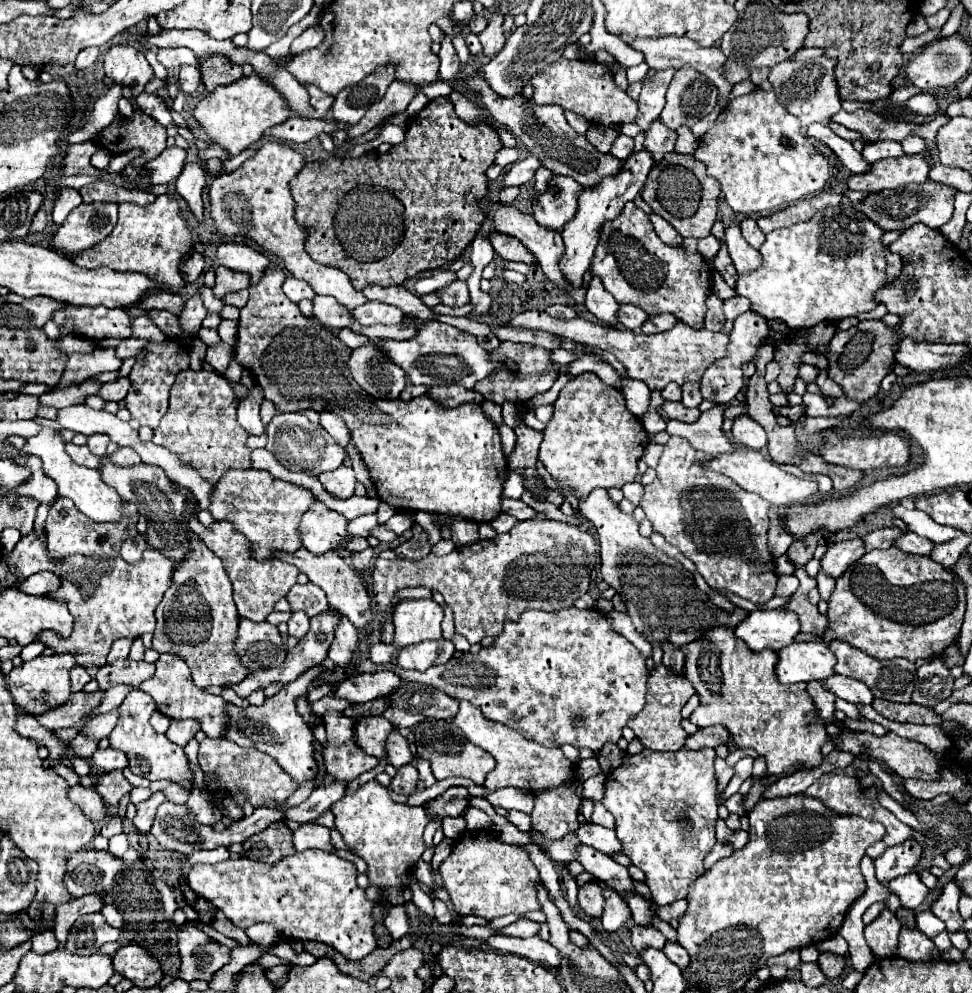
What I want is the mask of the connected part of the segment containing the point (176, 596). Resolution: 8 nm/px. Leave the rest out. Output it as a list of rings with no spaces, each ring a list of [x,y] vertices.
[[[190,532],[188,552],[180,560],[180,566],[172,578],[172,586],[166,590],[162,602],[156,608],[152,648],[156,652],[172,652],[182,656],[188,662],[192,680],[198,688],[238,684],[248,676],[248,670],[240,664],[234,652],[236,628],[238,612],[232,600],[232,584],[222,568],[222,560]]]

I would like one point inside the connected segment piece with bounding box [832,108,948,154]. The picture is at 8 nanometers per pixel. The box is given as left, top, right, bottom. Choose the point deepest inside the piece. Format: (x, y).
(873, 127)

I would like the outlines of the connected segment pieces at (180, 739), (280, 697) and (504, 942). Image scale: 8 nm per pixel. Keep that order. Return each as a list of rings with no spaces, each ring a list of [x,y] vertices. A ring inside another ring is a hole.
[[[172,720],[166,736],[174,738],[178,746],[186,746],[188,740],[192,740],[198,730],[200,730],[200,724],[196,720]]]
[[[324,666],[310,668],[308,672],[302,672],[294,682],[286,684],[278,694],[264,700],[262,706],[248,706],[240,708],[230,702],[228,704],[228,716],[232,716],[232,728],[228,728],[228,740],[236,742],[244,748],[258,748],[272,756],[296,782],[306,782],[316,778],[318,766],[314,760],[314,734],[308,728],[308,724],[300,718],[296,712],[296,698],[304,696],[308,688],[314,684],[314,680],[324,672]]]
[[[492,934],[488,938],[488,944],[492,948],[496,948],[498,952],[510,952],[522,958],[528,958],[532,962],[544,964],[544,966],[560,966],[560,950],[554,948],[550,942],[540,940],[538,936],[532,938],[512,938],[512,936],[504,936],[504,934]]]

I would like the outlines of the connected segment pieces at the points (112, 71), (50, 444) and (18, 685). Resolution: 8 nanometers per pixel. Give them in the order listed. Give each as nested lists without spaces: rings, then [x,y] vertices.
[[[112,46],[104,56],[104,68],[106,76],[116,84],[130,86],[134,96],[138,96],[146,82],[154,78],[154,70],[146,62],[144,54],[132,46]]]
[[[42,428],[40,434],[26,440],[26,444],[20,452],[38,456],[44,464],[44,474],[50,476],[58,484],[60,496],[70,498],[76,504],[76,508],[82,514],[86,514],[90,520],[94,520],[94,522],[116,522],[116,520],[120,520],[122,510],[124,510],[124,502],[118,496],[118,492],[112,490],[108,484],[104,484],[96,470],[74,464],[70,460],[70,456],[64,452],[64,440],[58,436],[58,432],[54,428]]]
[[[52,654],[52,656],[38,656],[30,662],[24,662],[20,668],[12,668],[8,674],[8,690],[20,708],[20,712],[28,712],[32,716],[40,716],[52,708],[58,708],[70,700],[70,668],[76,666],[70,654]]]

